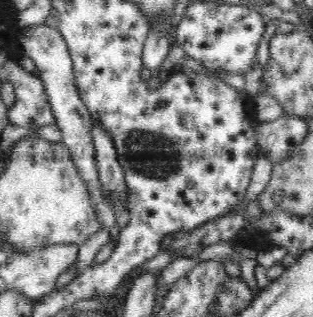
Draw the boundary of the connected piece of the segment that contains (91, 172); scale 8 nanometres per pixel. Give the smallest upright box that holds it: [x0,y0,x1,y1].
[16,24,116,228]

